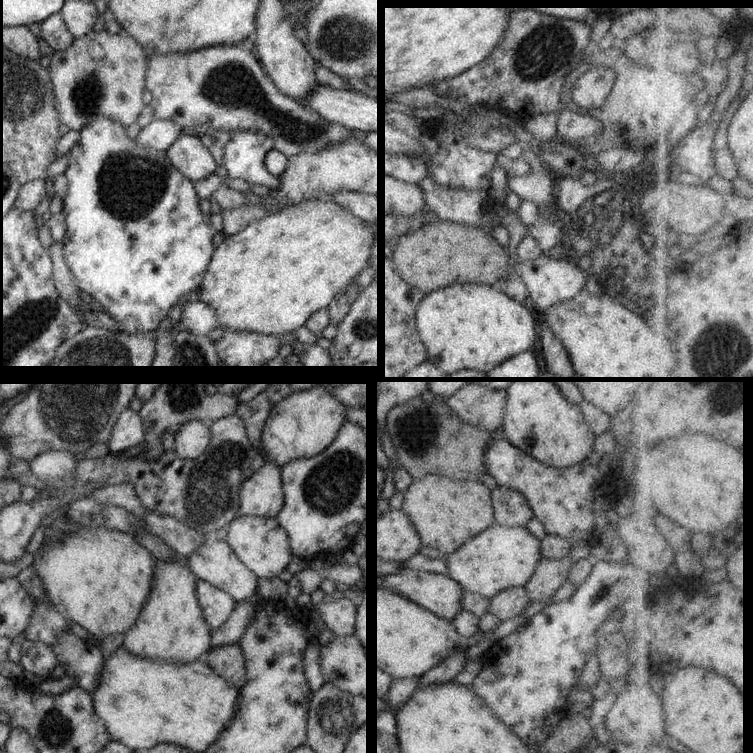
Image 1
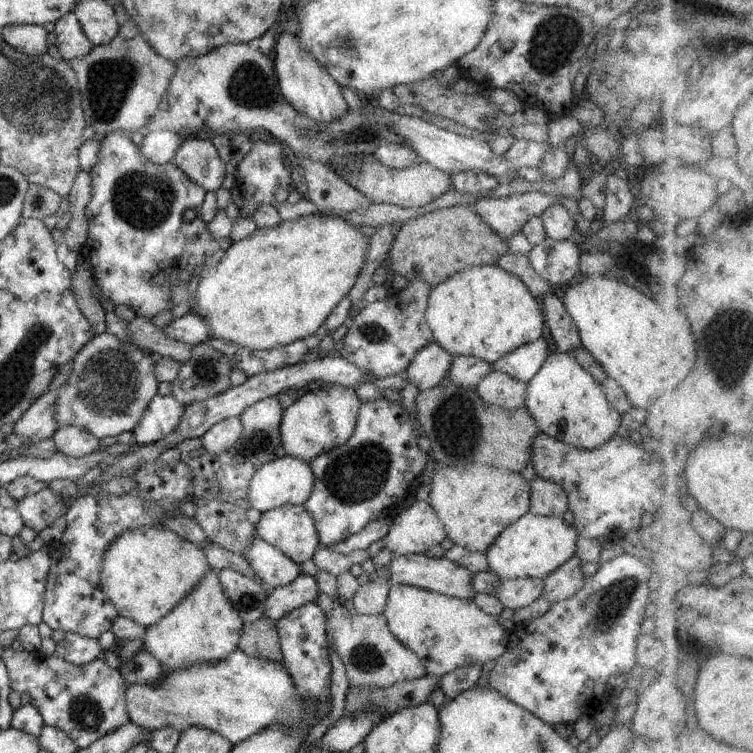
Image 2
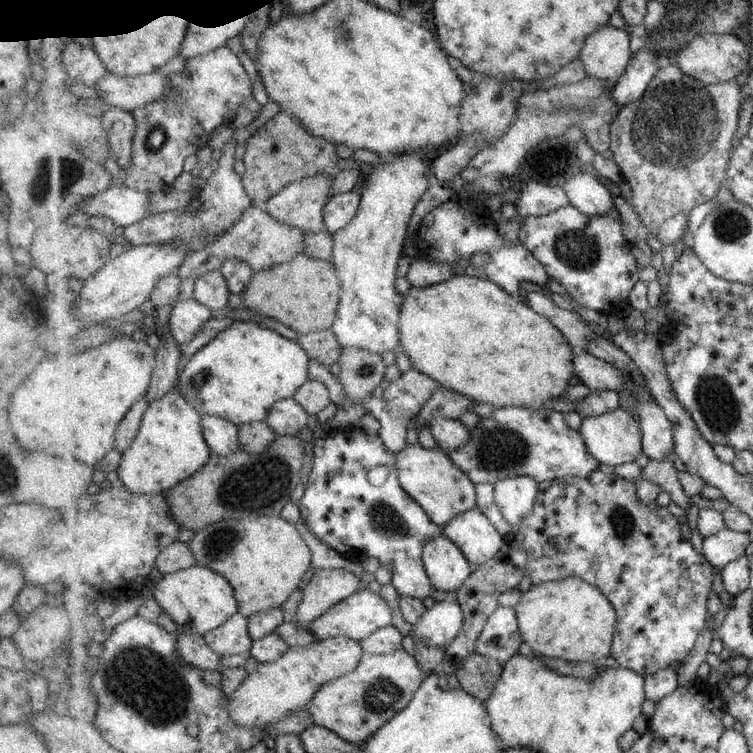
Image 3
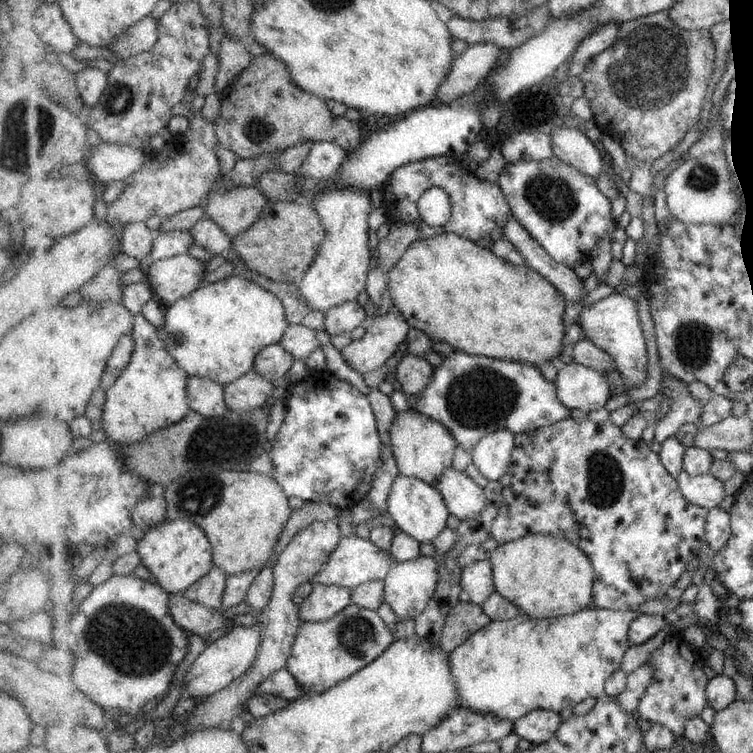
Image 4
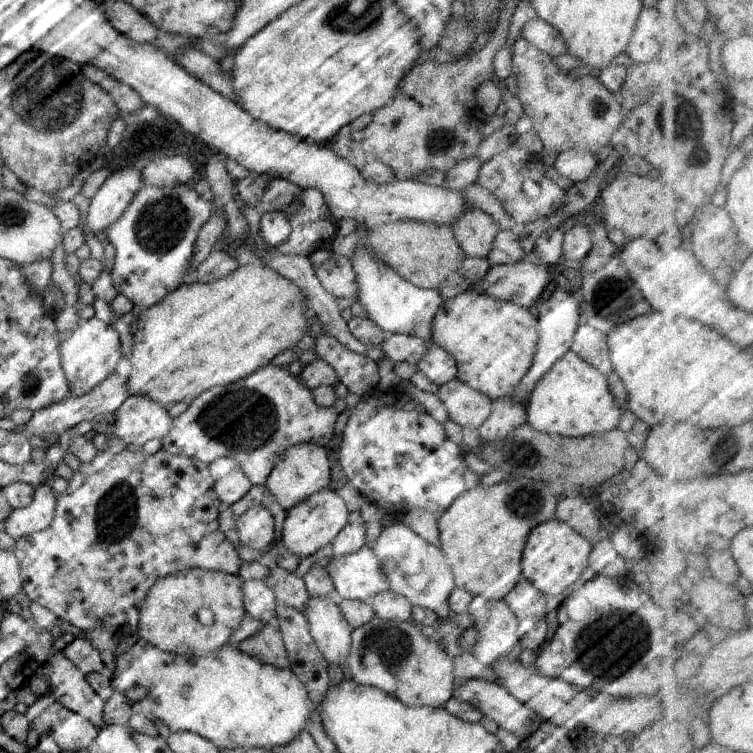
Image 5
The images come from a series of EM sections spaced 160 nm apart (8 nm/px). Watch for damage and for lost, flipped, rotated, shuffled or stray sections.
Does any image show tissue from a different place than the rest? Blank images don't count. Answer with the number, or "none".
none

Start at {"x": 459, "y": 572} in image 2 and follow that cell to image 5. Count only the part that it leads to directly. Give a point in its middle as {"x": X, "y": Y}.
{"x": 357, "y": 577}

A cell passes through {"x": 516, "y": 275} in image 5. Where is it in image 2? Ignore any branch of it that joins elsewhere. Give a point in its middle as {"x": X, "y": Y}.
{"x": 557, "y": 261}

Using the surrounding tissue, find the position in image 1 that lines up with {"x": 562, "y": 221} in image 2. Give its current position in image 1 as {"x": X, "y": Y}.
{"x": 554, "y": 239}

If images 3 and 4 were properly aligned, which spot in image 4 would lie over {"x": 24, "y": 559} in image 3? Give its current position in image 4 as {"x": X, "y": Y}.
{"x": 6, "y": 511}

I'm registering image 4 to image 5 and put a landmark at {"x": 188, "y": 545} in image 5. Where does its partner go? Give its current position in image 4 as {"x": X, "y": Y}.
{"x": 536, "y": 522}

